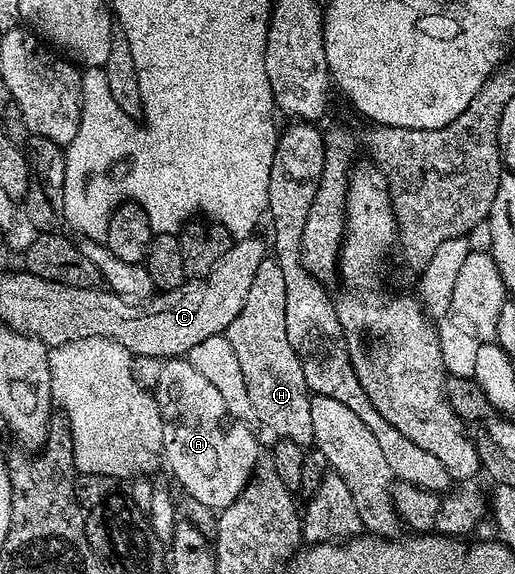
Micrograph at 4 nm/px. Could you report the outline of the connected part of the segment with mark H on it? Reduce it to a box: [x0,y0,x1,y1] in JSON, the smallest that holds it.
[223,258,313,446]

